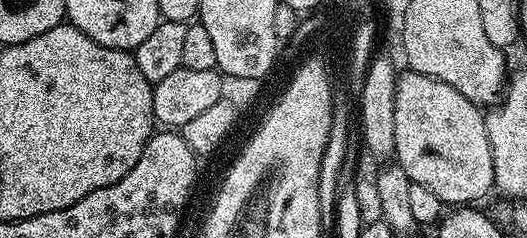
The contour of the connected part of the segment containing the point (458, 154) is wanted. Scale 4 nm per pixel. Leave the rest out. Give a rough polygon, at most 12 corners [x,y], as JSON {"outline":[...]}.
{"outline":[[411,69],[394,154],[444,204],[494,190],[486,114]]}

